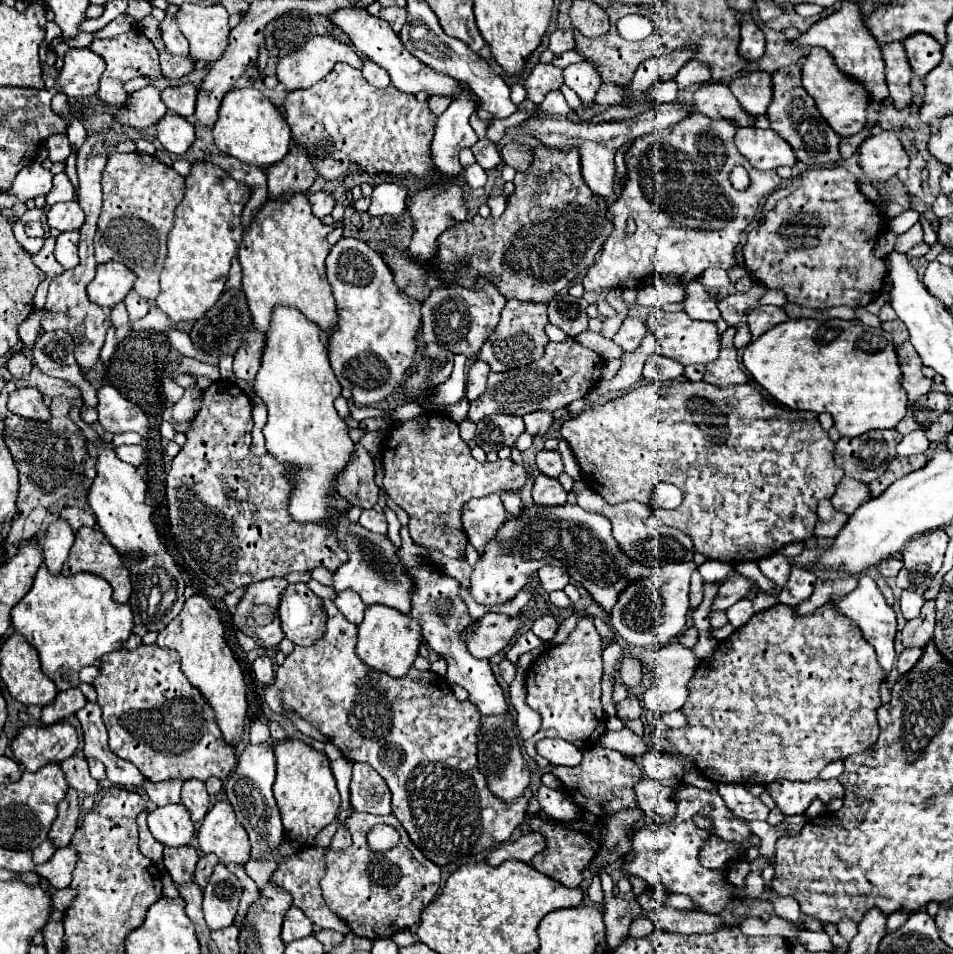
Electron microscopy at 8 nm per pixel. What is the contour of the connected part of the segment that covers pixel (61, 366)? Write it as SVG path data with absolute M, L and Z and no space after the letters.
M66 331L42 333L32 347L34 361L46 375L64 379L80 387L86 405L96 407L96 389L88 381L84 381L80 367L74 359L74 345L76 345L74 339L70 339Z

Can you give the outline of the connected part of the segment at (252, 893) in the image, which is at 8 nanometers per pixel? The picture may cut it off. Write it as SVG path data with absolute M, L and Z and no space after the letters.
M228 865L228 869L238 877L238 881L242 883L242 889L244 889L242 901L240 901L240 907L238 907L238 915L236 915L236 923L240 923L240 927L242 927L244 925L244 919L248 915L248 909L256 903L260 891L258 891L256 883L246 875L246 871L244 871L242 865Z

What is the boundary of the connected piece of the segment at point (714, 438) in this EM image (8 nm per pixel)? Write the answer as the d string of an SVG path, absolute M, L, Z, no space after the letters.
M680 381L648 383L648 385L642 385L642 387L636 387L628 393L624 393L622 397L606 401L604 405L598 405L598 407L590 407L584 413L580 413L578 417L572 417L572 419L564 421L560 433L570 443L576 459L580 461L582 479L586 481L586 485L592 491L600 493L608 503L622 503L622 501L636 499L636 501L650 507L652 499L654 499L654 489L656 489L658 483L666 481L666 483L676 485L684 493L682 505L676 507L676 509L654 509L654 515L662 523L686 533L694 543L694 553L702 553L708 559L716 559L716 561L756 561L756 559L762 559L762 555L772 555L772 553L780 551L788 543L808 541L814 535L814 525L816 525L816 519L818 519L818 515L816 515L818 501L824 499L824 497L832 497L838 483L844 477L844 471L840 467L836 467L836 463L834 463L834 441L820 427L816 413L794 411L790 407L780 409L776 405L770 405L770 413L766 415L766 419L750 421L750 419L742 417L734 409L734 405L730 405L730 403L724 403L724 401L716 403L716 401L710 401L710 399L704 399L704 397L688 397L686 391L682 389Z

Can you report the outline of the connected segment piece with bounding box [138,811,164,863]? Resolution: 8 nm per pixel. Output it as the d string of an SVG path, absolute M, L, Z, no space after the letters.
M142 811L138 815L138 831L140 831L140 851L144 857L148 857L150 861L160 861L162 859L162 843L158 843L152 835L150 835L150 829L146 825L146 815L148 811Z

